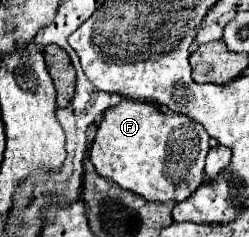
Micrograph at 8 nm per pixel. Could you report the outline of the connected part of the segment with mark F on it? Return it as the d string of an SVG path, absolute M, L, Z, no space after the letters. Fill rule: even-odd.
M123 100L105 110L89 152L95 170L121 188L147 200L183 202L203 184L209 148L209 134L195 120L175 112L161 112L151 102Z

